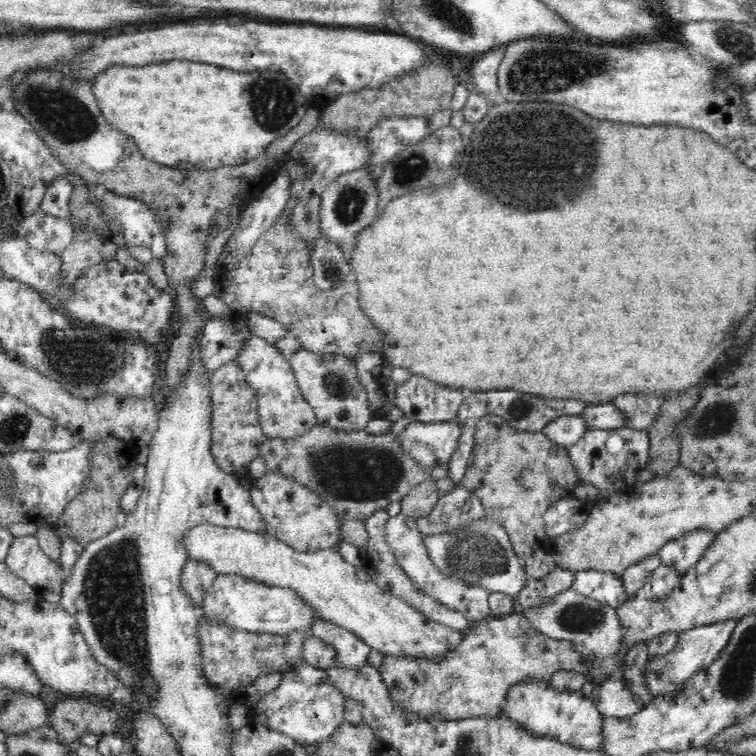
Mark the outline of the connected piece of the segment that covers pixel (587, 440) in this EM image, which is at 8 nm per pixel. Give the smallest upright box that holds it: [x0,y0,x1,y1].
[568,428,651,491]

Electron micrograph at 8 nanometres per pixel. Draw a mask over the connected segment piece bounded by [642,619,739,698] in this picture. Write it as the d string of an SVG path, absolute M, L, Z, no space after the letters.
M730 619L685 630L674 650L650 657L646 666L642 668L642 682L646 690L653 698L666 693L678 692L689 678L710 666L722 654L729 645L738 623L739 620Z

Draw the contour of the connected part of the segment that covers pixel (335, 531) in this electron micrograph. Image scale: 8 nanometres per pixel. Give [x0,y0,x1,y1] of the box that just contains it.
[250,473,340,551]

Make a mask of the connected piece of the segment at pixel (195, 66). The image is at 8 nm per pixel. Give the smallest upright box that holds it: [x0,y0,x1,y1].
[91,58,308,170]

